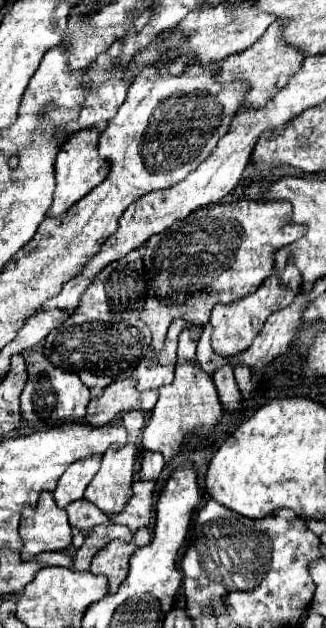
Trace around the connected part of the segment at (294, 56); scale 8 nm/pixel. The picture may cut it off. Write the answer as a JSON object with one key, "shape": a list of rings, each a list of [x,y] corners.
{"shape":[[[281,20],[273,22],[273,26],[267,28],[267,32],[247,50],[243,50],[241,54],[233,54],[229,58],[223,60],[221,64],[221,72],[217,78],[221,78],[221,82],[233,82],[233,78],[243,78],[247,82],[253,82],[251,90],[245,94],[245,108],[261,108],[265,106],[287,82],[293,74],[297,74],[303,66],[305,56],[295,48],[289,46],[283,38],[281,38]]]}

